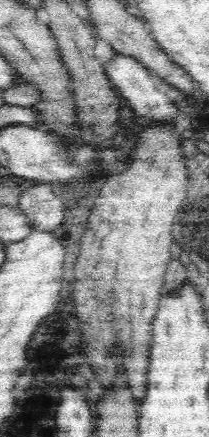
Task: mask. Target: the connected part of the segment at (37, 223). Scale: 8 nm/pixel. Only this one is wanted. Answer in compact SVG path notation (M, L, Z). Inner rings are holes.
M47 183L35 184L27 190L23 190L20 193L16 205L21 212L26 215L26 218L33 229L50 233L54 230L58 230L62 224L62 218L64 218L64 204L57 196L57 190Z

